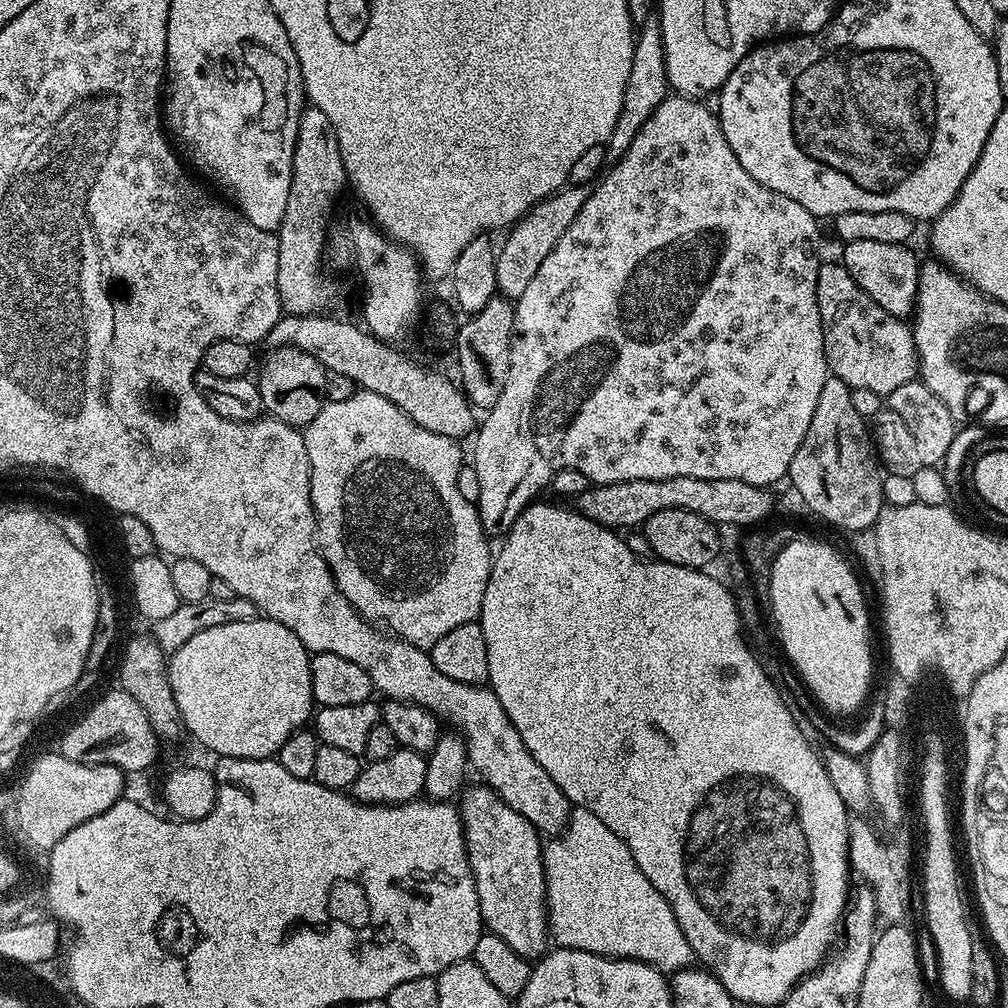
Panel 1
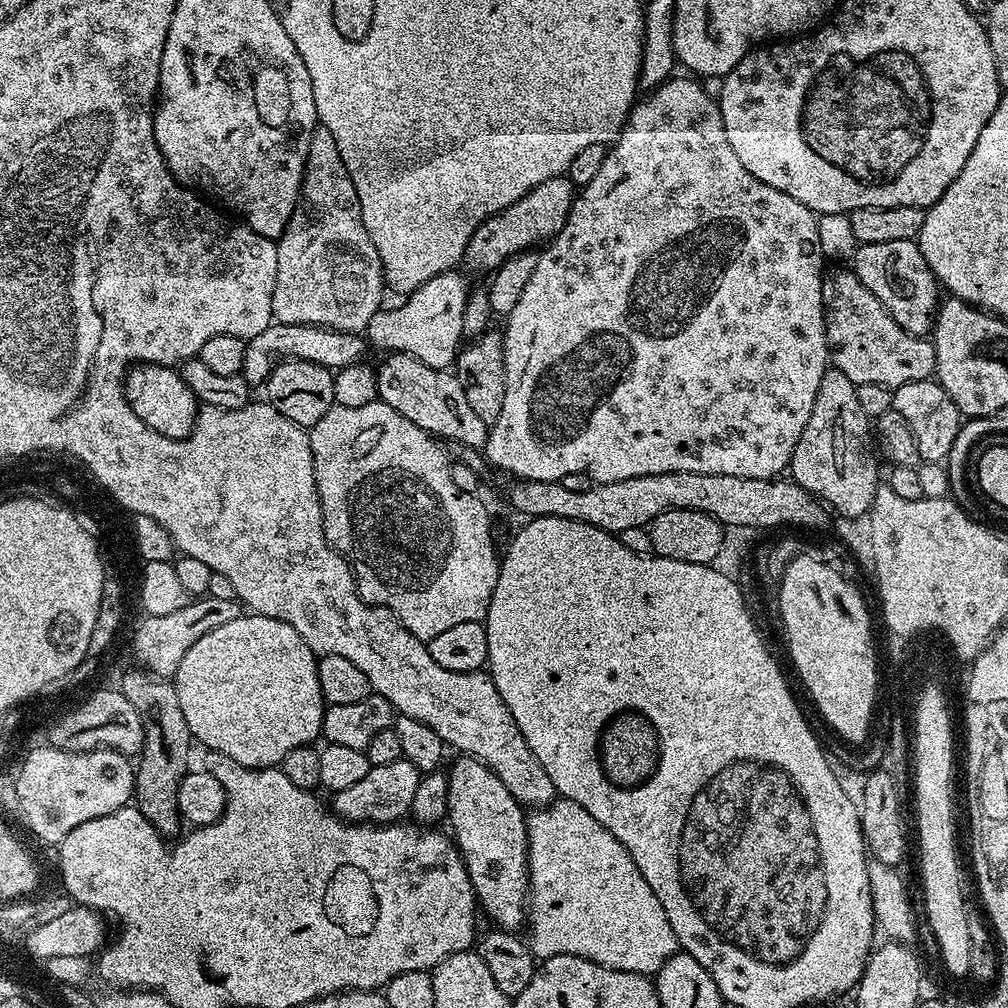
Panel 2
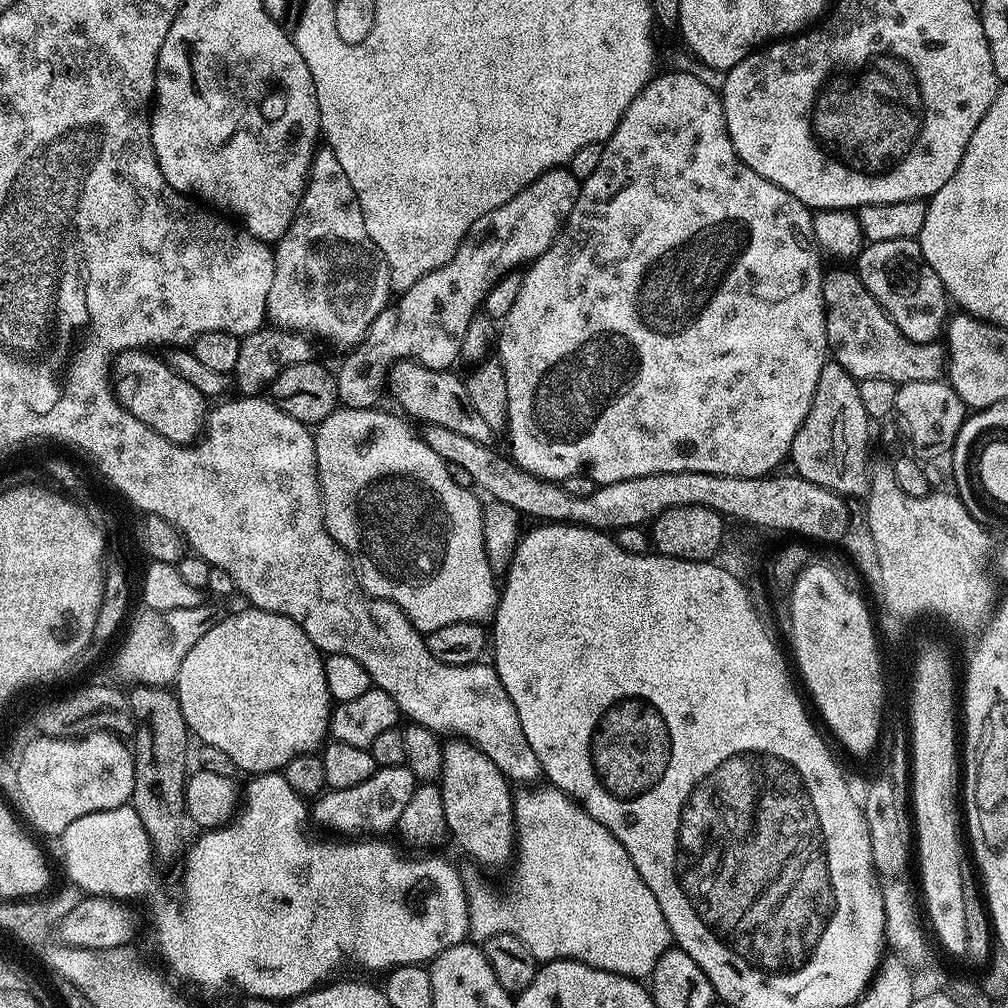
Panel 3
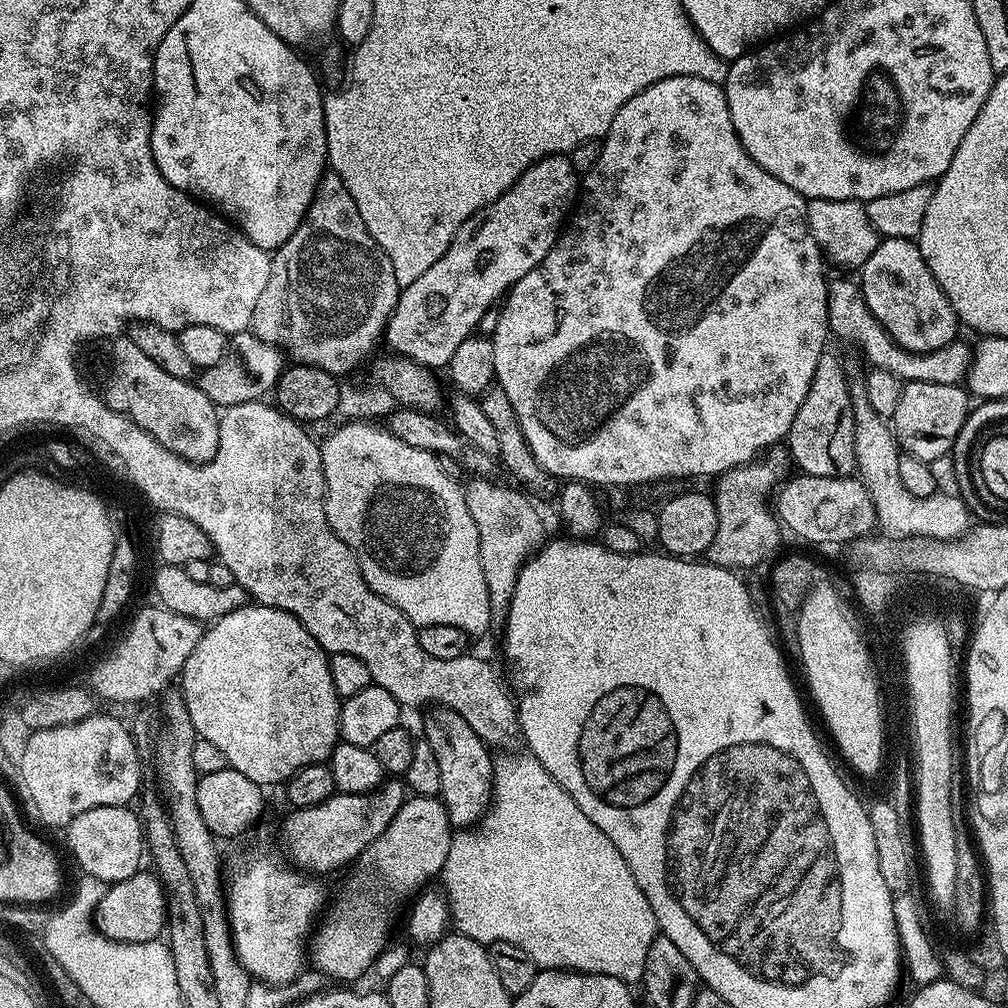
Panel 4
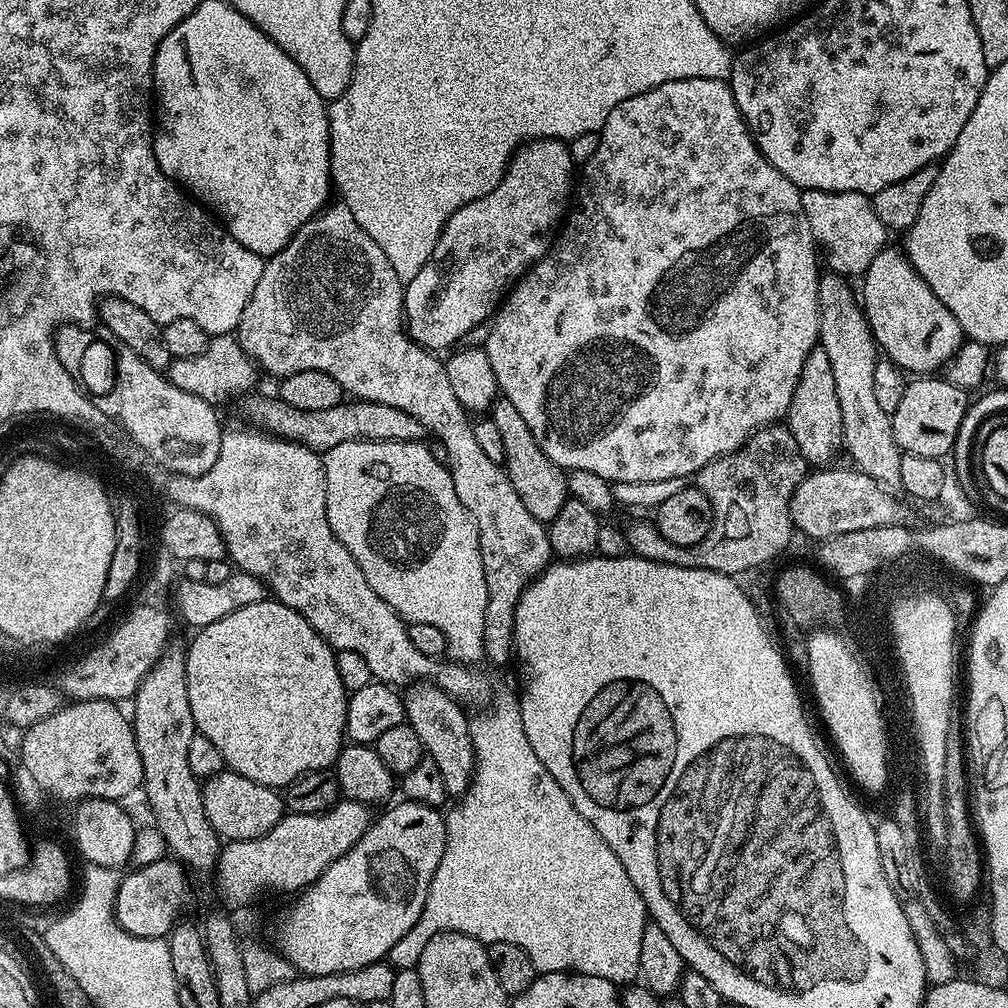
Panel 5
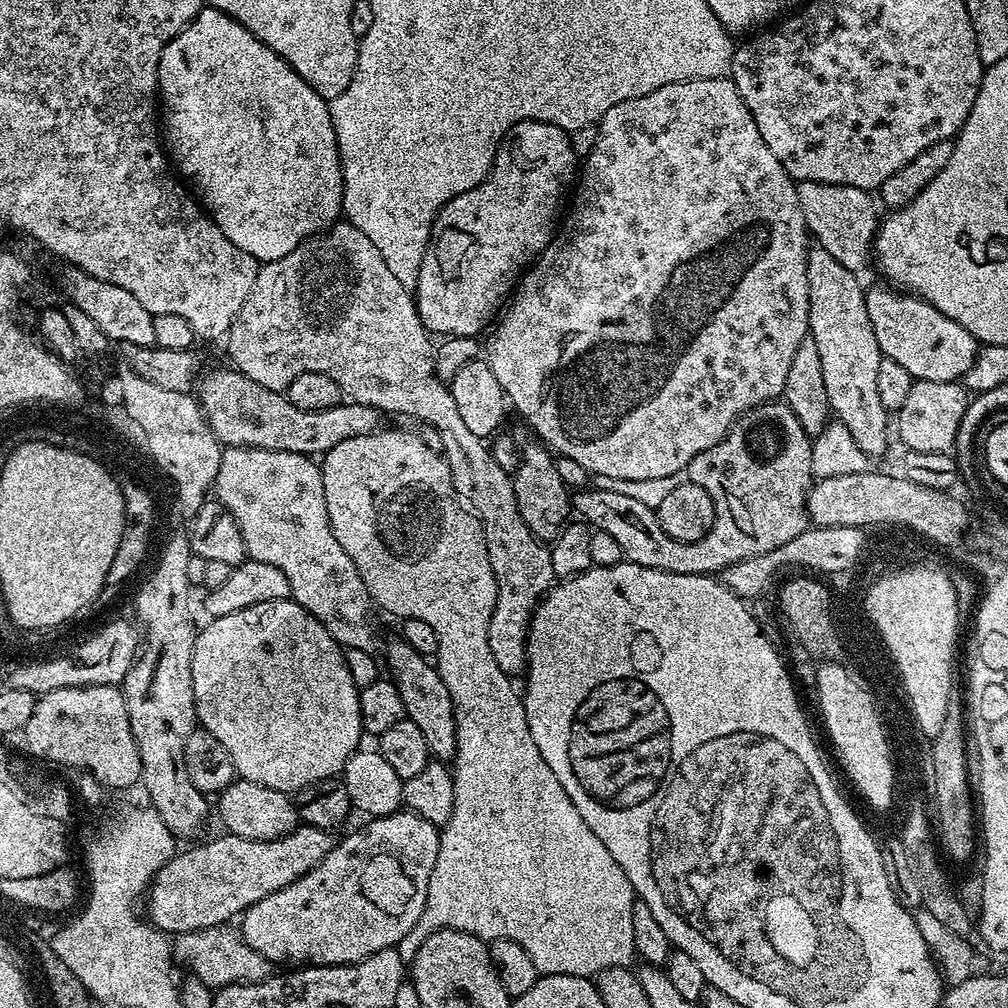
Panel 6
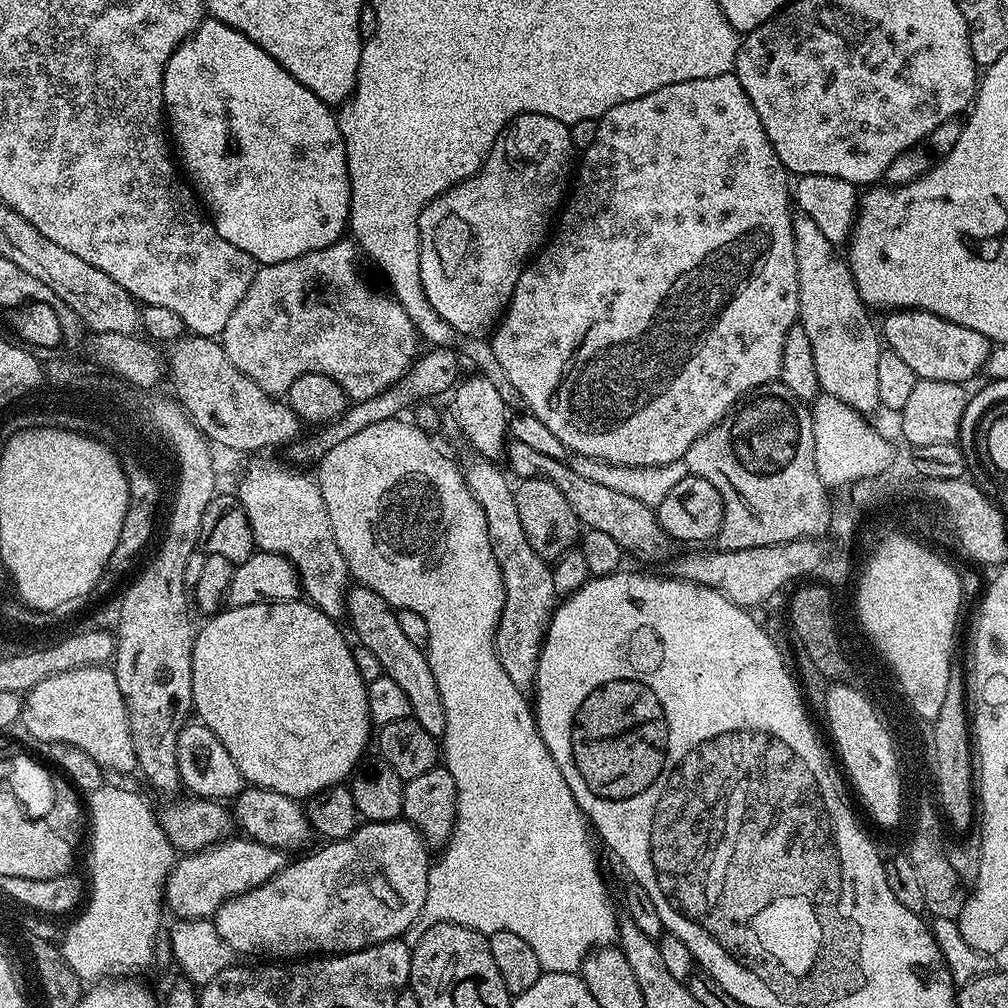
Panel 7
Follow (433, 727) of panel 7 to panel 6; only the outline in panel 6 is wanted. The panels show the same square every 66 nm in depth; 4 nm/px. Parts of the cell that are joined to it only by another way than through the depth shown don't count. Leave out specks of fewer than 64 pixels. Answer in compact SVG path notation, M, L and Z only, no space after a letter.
M403 638L395 639L388 644L388 668L392 671L392 683L398 686L398 694L402 694L404 715L407 720L414 722L414 726L418 726L418 730L422 730L428 751L437 761L455 761L456 719L450 690L446 690L446 682L442 682L435 663L418 654L418 650L414 650L414 646L407 644Z

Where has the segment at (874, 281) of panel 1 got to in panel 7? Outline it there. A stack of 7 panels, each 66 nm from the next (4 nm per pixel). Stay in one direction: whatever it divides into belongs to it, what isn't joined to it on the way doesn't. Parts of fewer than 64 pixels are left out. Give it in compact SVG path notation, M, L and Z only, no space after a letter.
M916 308L907 310L892 310L887 313L888 316L882 320L882 340L885 345L898 358L903 358L910 370L921 380L945 380L955 384L964 384L968 382L971 376L980 376L984 371L984 363L990 353L993 345L978 330L970 330L966 326L958 326L954 322L944 320L940 316L935 316L929 312L920 312Z

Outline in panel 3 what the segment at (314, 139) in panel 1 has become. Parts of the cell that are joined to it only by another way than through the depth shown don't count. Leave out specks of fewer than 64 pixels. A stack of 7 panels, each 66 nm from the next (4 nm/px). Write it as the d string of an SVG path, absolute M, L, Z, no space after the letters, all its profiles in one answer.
M327 146L317 147L312 159L312 168L308 171L308 185L304 188L304 196L300 200L296 217L290 222L284 237L275 241L274 251L276 253L274 282L270 285L270 294L268 295L267 319L275 327L288 328L291 332L307 334L317 341L319 341L318 339L325 340L326 343L333 344L336 348L351 350L364 339L364 335L370 330L374 318L378 318L378 314L382 314L382 310L388 307L393 299L394 293L390 282L390 269L386 258L382 254L382 250L378 250L374 238L370 238L370 234L366 234L366 218L362 218L362 206L358 202L358 194L354 194L354 186L350 186L350 178L346 178L346 173L342 171L342 165L338 163L338 157L335 156L334 150L330 150Z

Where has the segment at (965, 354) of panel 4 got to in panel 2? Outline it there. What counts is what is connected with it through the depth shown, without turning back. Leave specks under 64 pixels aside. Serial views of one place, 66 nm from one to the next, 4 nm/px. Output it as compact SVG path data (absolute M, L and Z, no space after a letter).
M829 271L822 282L822 306L826 322L828 355L831 367L842 370L856 385L871 382L893 390L906 382L922 382L936 375L936 346L931 339L912 336L862 286L856 273Z

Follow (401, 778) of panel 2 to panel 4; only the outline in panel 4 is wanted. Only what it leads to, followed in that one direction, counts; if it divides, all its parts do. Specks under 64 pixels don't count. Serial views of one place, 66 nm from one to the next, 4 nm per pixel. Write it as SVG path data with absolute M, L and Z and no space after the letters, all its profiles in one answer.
M388 778L379 788L366 794L334 794L326 802L309 808L292 808L280 828L280 840L287 859L309 874L324 874L343 864L359 860L360 855L394 822L394 814L406 799L403 779Z

